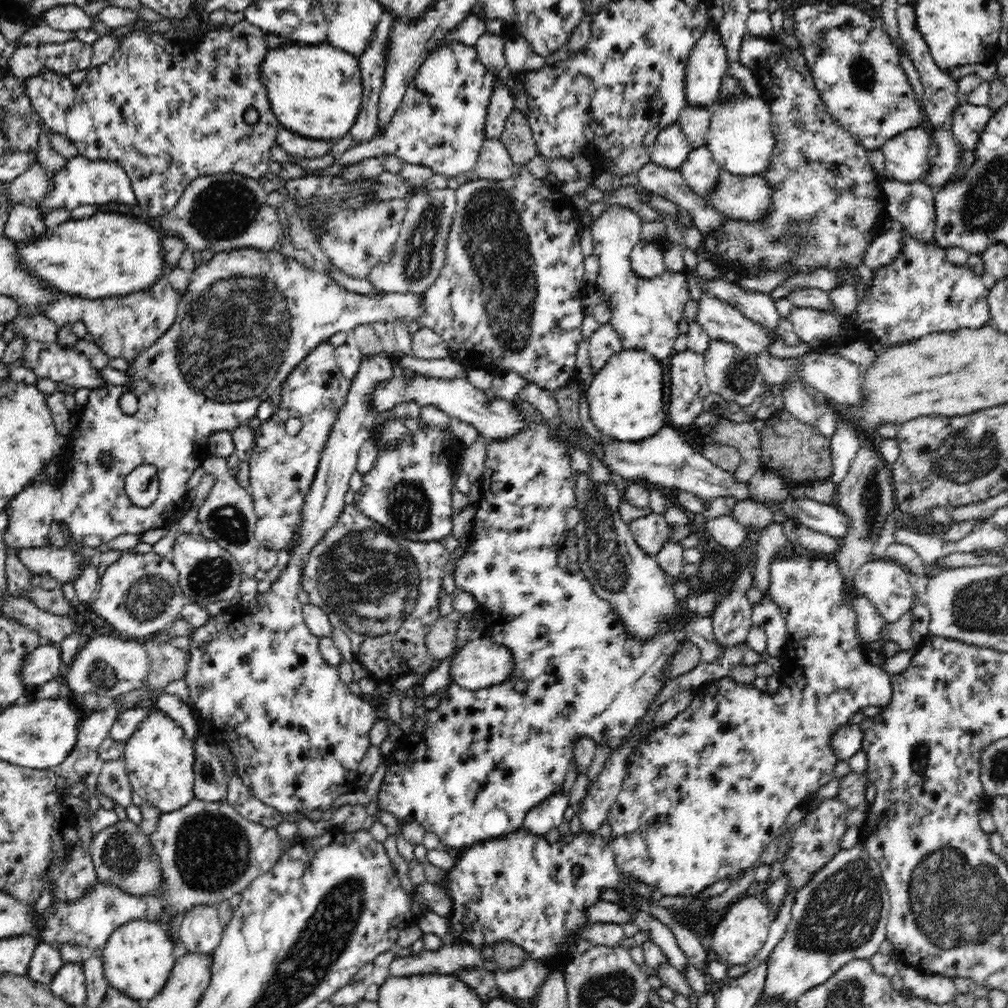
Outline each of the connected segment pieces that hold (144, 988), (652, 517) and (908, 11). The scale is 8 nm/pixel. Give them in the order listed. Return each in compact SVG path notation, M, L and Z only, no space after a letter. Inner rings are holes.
M136 919L122 924L110 934L101 956L109 986L141 1003L152 1000L164 988L171 975L174 944L165 928L156 920Z
M650 513L639 517L628 524L637 545L646 554L658 554L666 542L679 542L690 535L691 525L669 525L664 515Z
M910 2L898 5L895 16L897 18L900 38L903 40L907 54L920 75L924 93L919 96L919 102L926 117L927 125L930 126L931 130L940 130L940 128L944 126L944 123L950 121L948 116L953 114L954 110L959 106L958 94L956 94L959 79L954 80L949 77L949 75L934 62L926 46L926 41L924 41L924 37L922 37L922 33L916 29L916 23L914 23L916 22L916 11L914 11L914 7L912 7Z

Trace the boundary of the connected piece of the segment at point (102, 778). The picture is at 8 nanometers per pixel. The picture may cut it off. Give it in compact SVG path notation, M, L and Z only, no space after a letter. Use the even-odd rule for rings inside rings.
M123 759L99 763L97 770L99 775L96 783L96 796L98 794L108 796L124 808L133 804L133 788L129 783Z

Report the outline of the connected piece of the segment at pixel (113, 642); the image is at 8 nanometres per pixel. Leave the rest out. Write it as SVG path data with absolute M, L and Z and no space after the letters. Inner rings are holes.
M100 635L88 638L82 650L78 651L74 661L65 668L64 676L70 690L85 694L94 692L99 698L116 698L130 690L144 686L144 680L150 670L150 658L140 639L122 640Z

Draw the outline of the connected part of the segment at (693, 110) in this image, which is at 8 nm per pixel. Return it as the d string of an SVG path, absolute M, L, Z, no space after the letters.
M686 105L677 121L692 149L705 147L712 112L707 107Z

